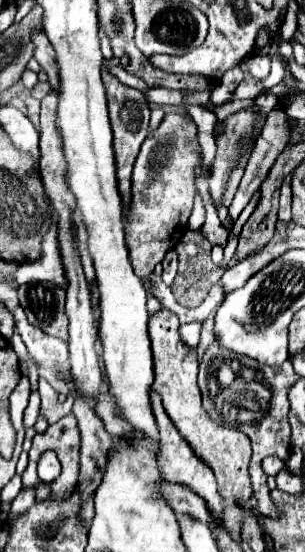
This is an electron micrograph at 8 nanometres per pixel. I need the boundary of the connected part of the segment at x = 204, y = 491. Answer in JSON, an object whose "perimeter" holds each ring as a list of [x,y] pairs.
{"perimeter":[[[152,391],[150,399],[152,399],[154,417],[156,417],[156,423],[158,423],[158,429],[160,429],[160,469],[164,473],[164,479],[170,481],[170,483],[184,483],[184,485],[188,485],[192,491],[196,491],[208,503],[208,509],[214,513],[214,517],[218,517],[222,513],[222,507],[224,507],[226,501],[220,499],[220,495],[216,491],[216,479],[214,479],[212,471],[206,467],[206,463],[202,463],[194,455],[194,451],[190,449],[186,439],[178,433],[178,429],[174,427],[174,423],[170,421],[170,417],[166,415],[166,411],[162,407],[160,395],[156,391]]]}

